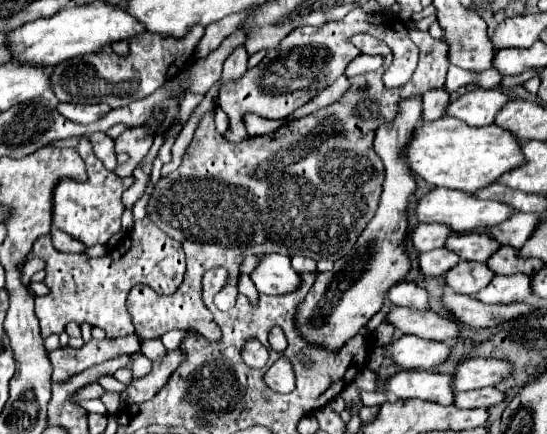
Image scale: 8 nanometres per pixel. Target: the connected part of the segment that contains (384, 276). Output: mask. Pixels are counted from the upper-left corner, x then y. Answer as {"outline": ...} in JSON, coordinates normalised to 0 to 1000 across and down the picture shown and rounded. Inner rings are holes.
{"outline":[[[753,224],[750,233],[735,233],[735,260],[728,274],[713,283],[698,283],[687,297],[684,343],[702,371],[706,412],[702,440],[695,449],[695,472],[684,505],[669,518],[662,541],[654,546],[651,569],[611,606],[607,624],[585,629],[570,661],[570,675],[559,680],[545,744],[548,763],[563,786],[589,790],[596,804],[622,804],[640,776],[654,767],[662,749],[676,740],[684,721],[695,717],[706,694],[706,675],[724,652],[739,647],[750,624],[750,588],[742,578],[742,541],[746,541],[746,468],[761,445],[757,399],[742,380],[742,339],[757,316],[757,293],[768,283],[771,247],[768,224]]]}

